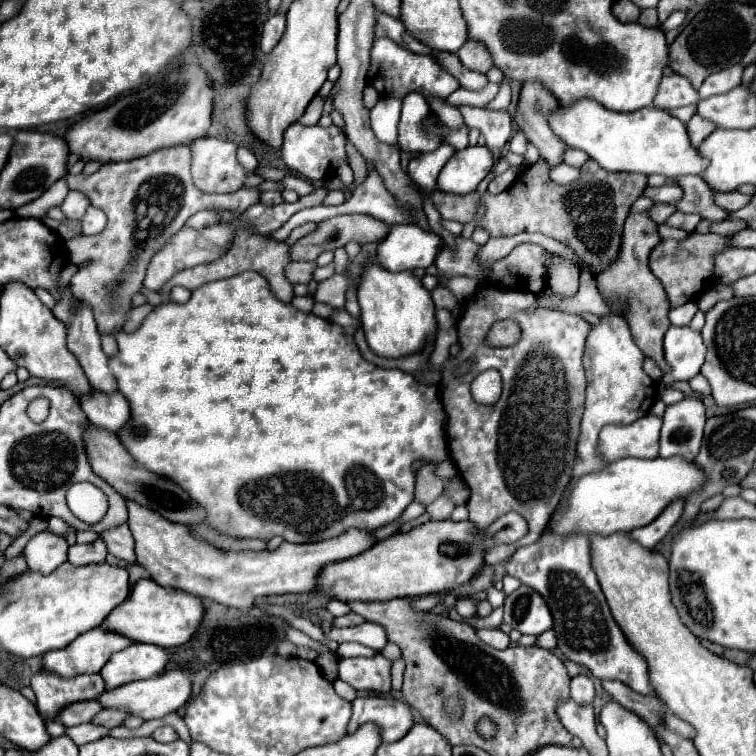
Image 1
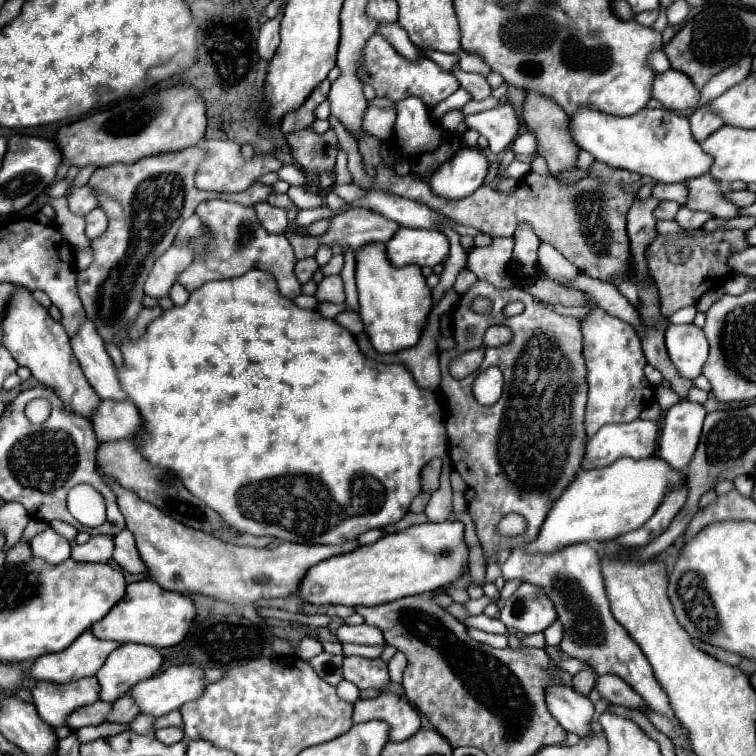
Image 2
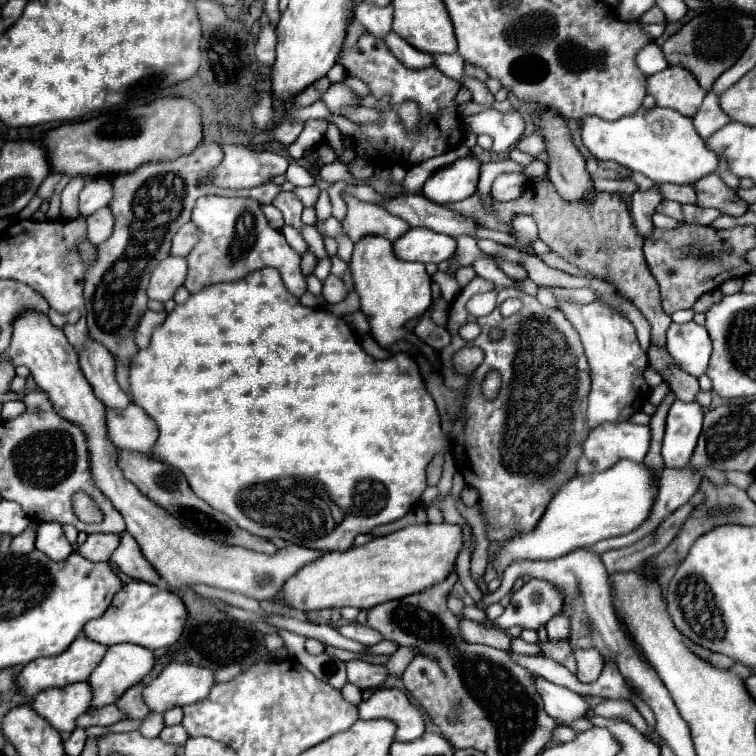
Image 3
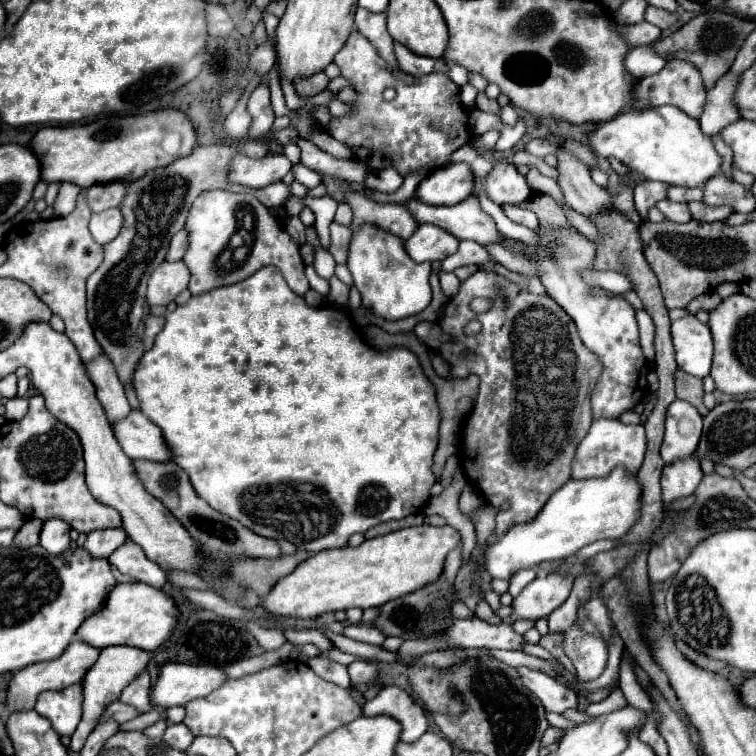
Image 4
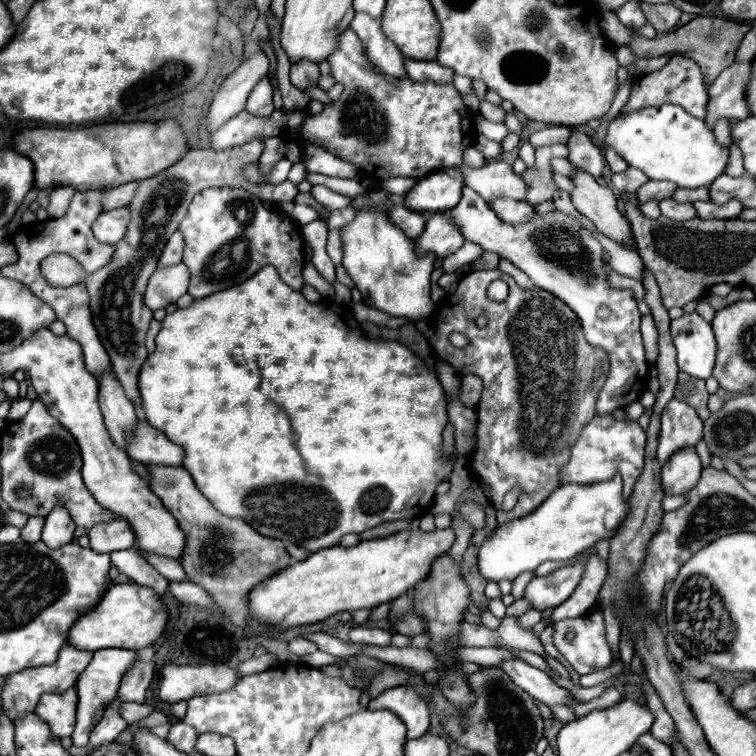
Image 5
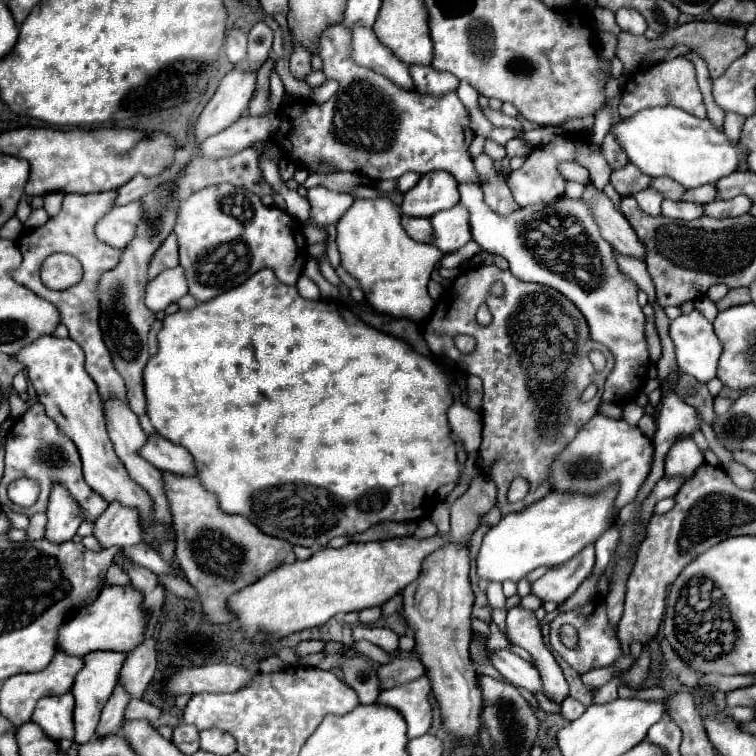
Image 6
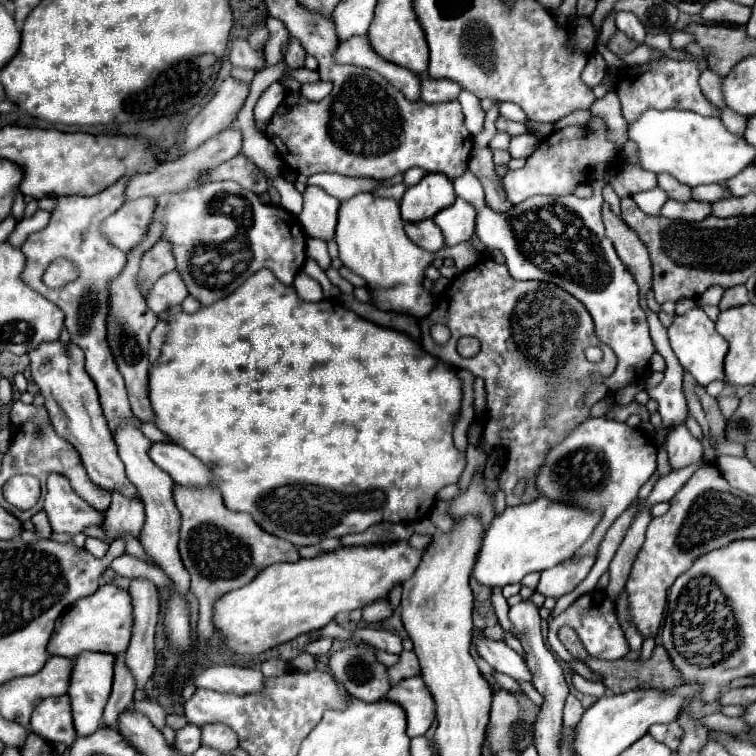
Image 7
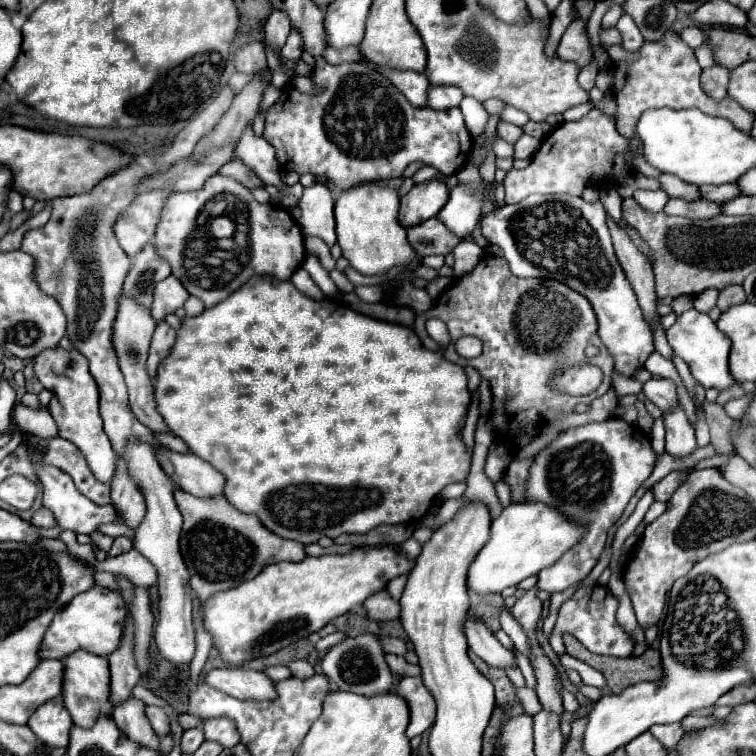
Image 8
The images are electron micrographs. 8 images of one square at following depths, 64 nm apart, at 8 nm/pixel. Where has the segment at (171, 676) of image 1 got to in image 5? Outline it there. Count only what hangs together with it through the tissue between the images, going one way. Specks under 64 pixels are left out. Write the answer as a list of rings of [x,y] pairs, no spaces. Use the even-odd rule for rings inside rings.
[[[166,664],[162,668],[158,696],[162,702],[176,704],[190,700],[192,696],[226,692],[240,680],[240,674],[226,664],[202,664],[202,666],[176,666]]]

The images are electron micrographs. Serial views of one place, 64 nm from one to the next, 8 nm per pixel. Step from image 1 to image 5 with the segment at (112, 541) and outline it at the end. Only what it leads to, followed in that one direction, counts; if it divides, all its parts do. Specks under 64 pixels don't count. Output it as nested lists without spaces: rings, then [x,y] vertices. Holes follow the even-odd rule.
[[[128,548],[128,550],[118,550],[118,552],[112,552],[110,554],[112,558],[112,564],[122,572],[126,574],[128,578],[132,578],[132,582],[140,584],[140,586],[148,586],[156,592],[158,598],[164,596],[166,588],[168,588],[168,580],[164,576],[160,576],[150,564],[146,564],[136,548]]]

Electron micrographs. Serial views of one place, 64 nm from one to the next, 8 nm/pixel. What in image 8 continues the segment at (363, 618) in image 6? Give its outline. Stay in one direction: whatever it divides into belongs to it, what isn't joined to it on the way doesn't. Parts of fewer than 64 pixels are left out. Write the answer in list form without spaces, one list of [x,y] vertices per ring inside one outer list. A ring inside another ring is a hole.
[[[380,590],[380,592],[372,594],[364,602],[364,608],[368,610],[368,618],[378,620],[378,622],[396,620],[400,616],[400,604],[386,590]]]

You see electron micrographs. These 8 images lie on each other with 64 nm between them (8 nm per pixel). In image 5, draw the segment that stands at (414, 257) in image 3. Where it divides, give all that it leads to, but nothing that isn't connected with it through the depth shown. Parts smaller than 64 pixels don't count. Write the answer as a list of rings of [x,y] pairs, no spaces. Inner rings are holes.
[[[436,212],[428,216],[426,232],[422,232],[422,236],[418,236],[414,242],[418,254],[436,252],[438,258],[444,258],[456,252],[466,242],[466,238],[452,216],[448,216],[446,212]]]

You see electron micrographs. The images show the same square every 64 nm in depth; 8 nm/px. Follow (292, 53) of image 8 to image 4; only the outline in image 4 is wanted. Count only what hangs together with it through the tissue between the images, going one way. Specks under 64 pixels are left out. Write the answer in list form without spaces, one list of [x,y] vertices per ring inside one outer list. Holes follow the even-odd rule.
[[[314,72],[312,76],[308,78],[296,78],[296,92],[300,96],[314,96],[318,92],[324,92],[326,90],[326,84],[328,84],[328,78],[324,72]]]

